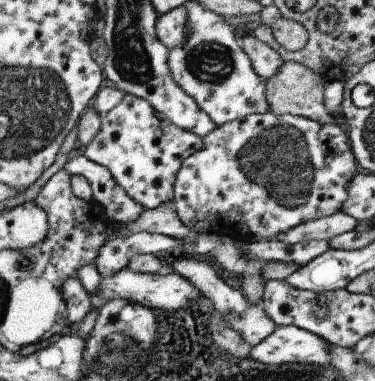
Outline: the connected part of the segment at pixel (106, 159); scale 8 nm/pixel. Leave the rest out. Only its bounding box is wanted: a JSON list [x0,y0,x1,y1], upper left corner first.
[82,94,198,208]

